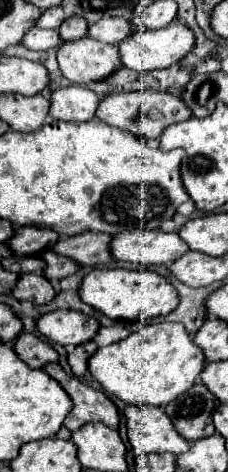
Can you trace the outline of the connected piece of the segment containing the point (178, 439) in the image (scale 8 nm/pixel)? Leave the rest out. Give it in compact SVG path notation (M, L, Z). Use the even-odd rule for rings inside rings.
M127 406L127 436L133 454L171 452L183 454L189 450L189 442L177 434L171 418L159 406Z

